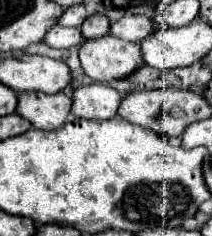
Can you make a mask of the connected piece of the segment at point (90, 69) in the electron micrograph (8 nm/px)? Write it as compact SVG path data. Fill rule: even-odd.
M113 36L85 40L79 50L79 60L87 76L97 82L111 82L133 74L145 62L141 60L141 46Z

